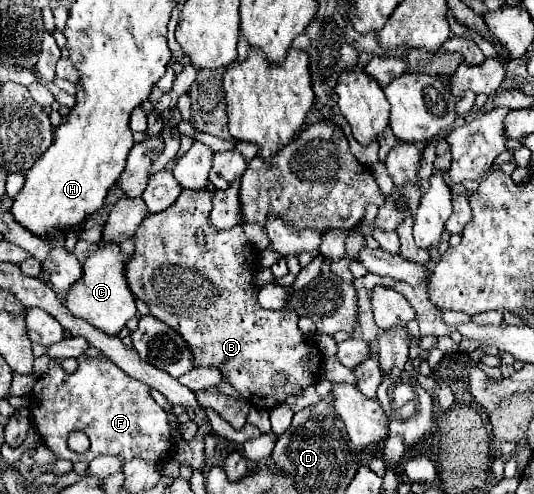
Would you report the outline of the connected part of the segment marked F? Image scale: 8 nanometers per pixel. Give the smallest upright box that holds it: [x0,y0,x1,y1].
[30,356,174,464]

